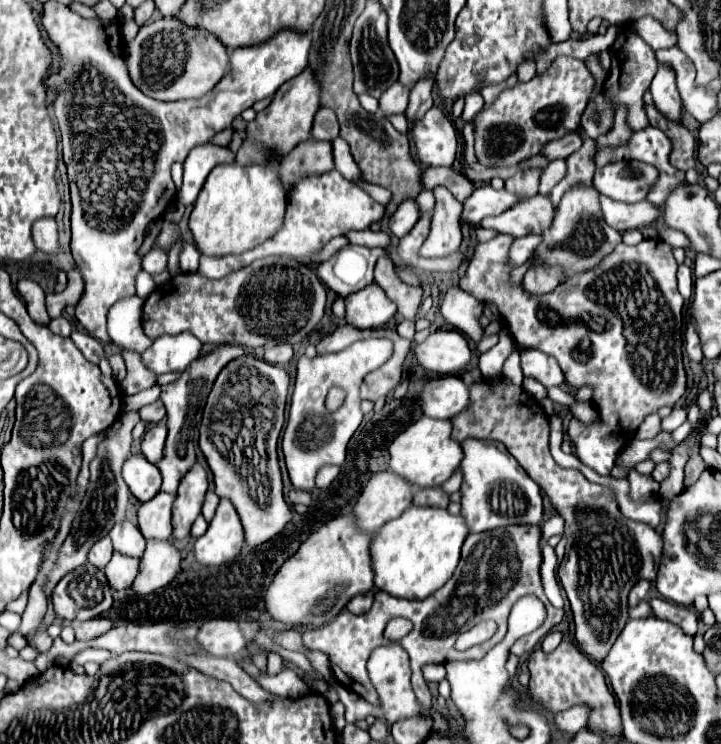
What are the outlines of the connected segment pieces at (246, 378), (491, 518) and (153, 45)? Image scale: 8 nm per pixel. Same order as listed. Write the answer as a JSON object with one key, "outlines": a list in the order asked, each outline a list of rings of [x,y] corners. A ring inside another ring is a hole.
{"outlines":[[[[253,354],[241,356],[229,362],[217,376],[199,426],[199,446],[213,472],[215,492],[219,498],[229,498],[235,506],[243,522],[245,544],[251,548],[271,542],[293,518],[283,496],[277,464],[277,440],[285,422],[287,390],[289,376],[283,368],[267,364]],[[221,454],[235,466],[235,470]]],[[[463,440],[465,458],[461,462],[463,486],[461,486],[461,514],[471,532],[485,532],[505,528],[513,524],[539,526],[543,518],[541,488],[527,476],[517,460],[503,448],[487,440]]],[[[161,18],[139,28],[139,34],[125,48],[125,60],[133,84],[147,96],[161,102],[201,98],[229,68],[227,46],[203,28],[191,28],[177,18]]]]}

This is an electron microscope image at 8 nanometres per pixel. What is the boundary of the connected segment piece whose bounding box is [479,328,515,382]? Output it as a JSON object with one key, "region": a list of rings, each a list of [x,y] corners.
{"region":[[[501,328],[498,343],[479,358],[479,370],[483,374],[483,380],[489,382],[500,377],[503,364],[514,349],[515,342],[511,332],[507,328]]]}

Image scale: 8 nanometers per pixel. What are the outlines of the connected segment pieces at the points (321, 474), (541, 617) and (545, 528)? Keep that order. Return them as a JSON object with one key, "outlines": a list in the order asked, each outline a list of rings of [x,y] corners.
{"outlines":[[[[338,466],[325,467],[317,472],[317,478],[315,478],[315,484],[317,488],[327,488],[339,474]]],[[[523,596],[515,602],[511,614],[509,614],[509,632],[503,640],[507,646],[511,646],[521,636],[531,634],[533,630],[541,628],[547,618],[545,604],[535,596]]],[[[553,516],[547,522],[543,522],[543,526],[541,526],[541,532],[543,532],[541,544],[545,544],[549,540],[549,536],[553,536],[553,534],[561,534],[561,528],[563,528],[563,520],[559,516]]]]}

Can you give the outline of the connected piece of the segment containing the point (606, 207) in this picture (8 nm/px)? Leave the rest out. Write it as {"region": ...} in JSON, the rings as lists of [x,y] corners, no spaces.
{"region":[[[599,196],[599,204],[601,204],[605,222],[611,228],[615,228],[617,232],[651,226],[659,216],[659,208],[649,204],[647,200],[641,200],[635,204],[625,204],[625,202],[611,200],[607,196]]]}

